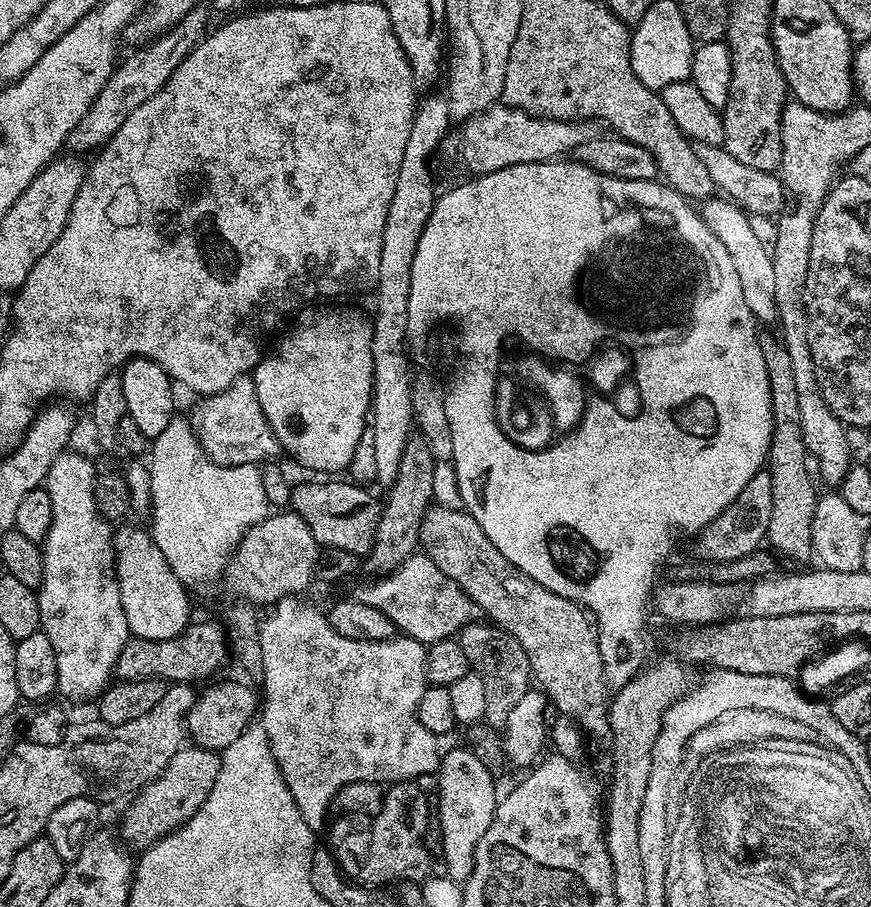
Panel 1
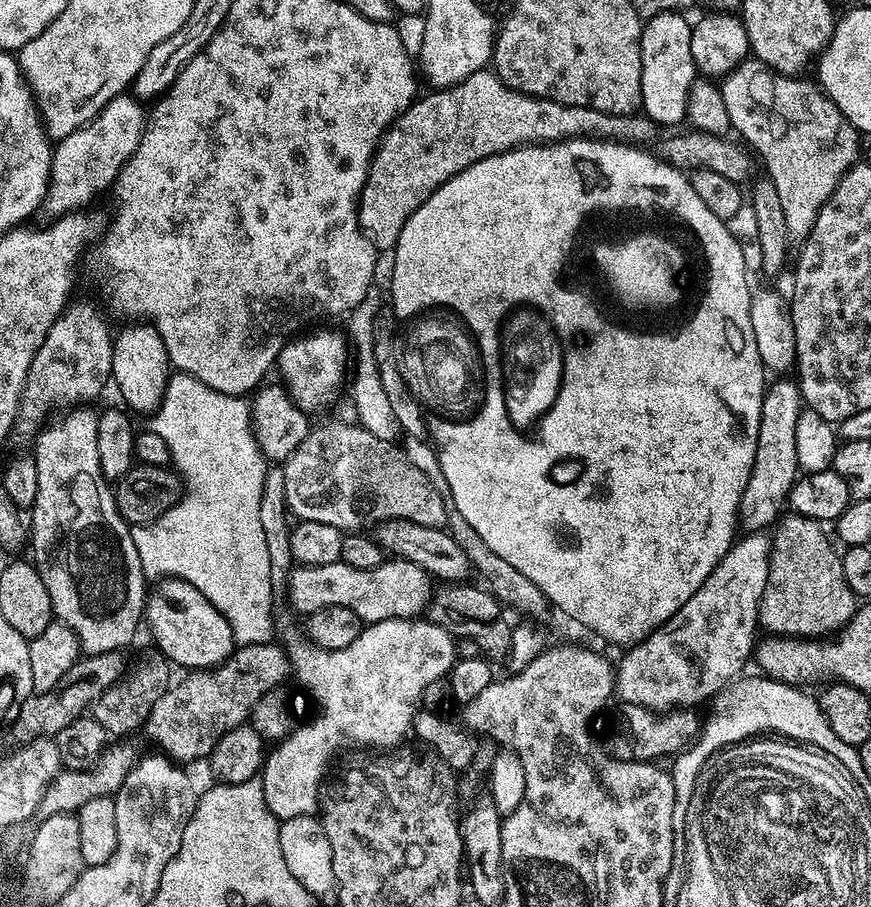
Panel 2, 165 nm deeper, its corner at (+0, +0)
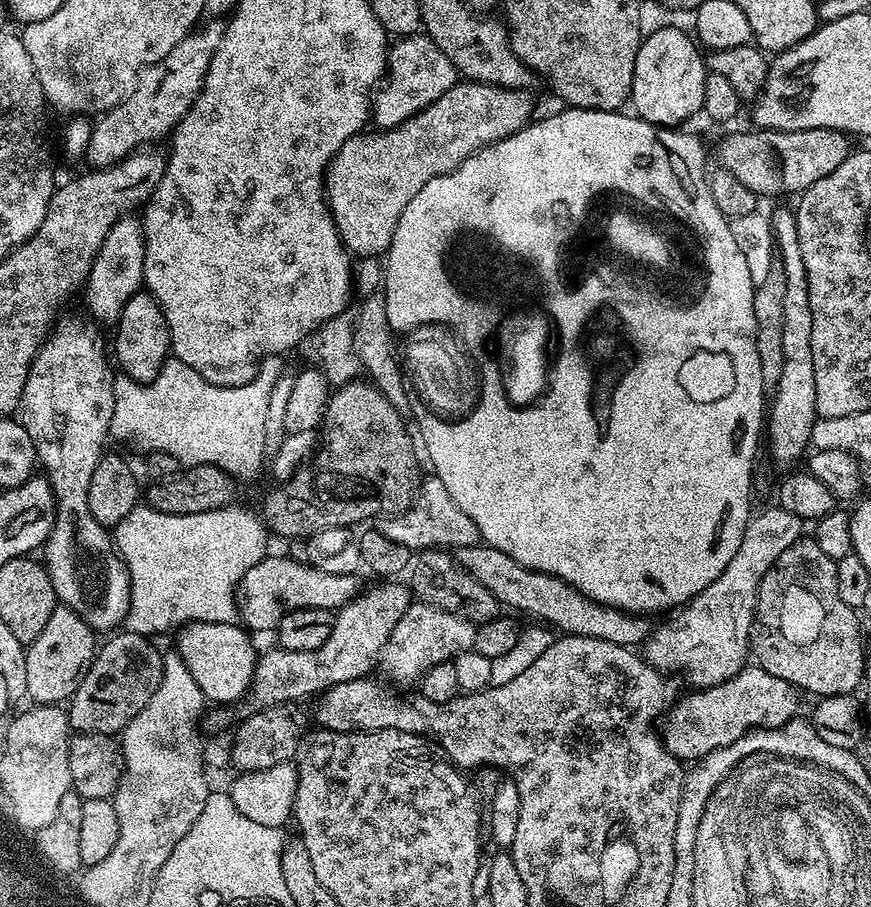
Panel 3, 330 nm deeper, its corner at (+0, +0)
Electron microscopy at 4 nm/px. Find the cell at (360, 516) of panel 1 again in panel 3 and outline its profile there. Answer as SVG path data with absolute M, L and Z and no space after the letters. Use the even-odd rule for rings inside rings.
M481 542L474 546L457 548L454 552L456 563L468 572L475 580L482 582L490 594L501 606L508 604L525 612L528 616L537 616L537 621L559 630L570 636L589 636L602 638L606 642L623 644L625 646L640 646L648 639L650 627L643 615L623 612L617 608L607 608L605 604L594 602L588 596L583 596L577 588L572 588L564 580L539 572L533 568L522 566L514 558L510 558L502 550L490 548Z

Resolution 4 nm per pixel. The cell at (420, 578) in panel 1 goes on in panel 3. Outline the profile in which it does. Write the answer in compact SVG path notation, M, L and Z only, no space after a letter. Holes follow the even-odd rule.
M288 554L272 555L265 555L263 560L250 566L238 585L238 616L243 627L253 633L271 633L281 618L294 610L339 610L361 591L362 584L356 581L357 577L353 574L334 574L321 568L313 568L307 562L292 560Z

